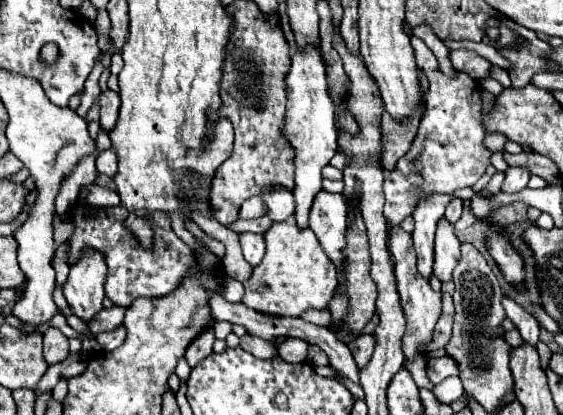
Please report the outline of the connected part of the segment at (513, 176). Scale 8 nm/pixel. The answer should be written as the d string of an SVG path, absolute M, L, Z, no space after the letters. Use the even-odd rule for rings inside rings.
M508 167L506 179L502 183L502 191L516 193L528 185L528 179L530 179L530 171L526 167Z

